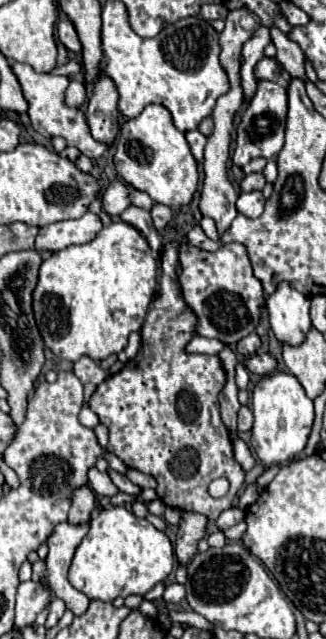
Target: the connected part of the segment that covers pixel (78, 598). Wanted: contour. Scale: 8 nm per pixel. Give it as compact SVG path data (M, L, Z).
M63 521L55 527L55 531L47 539L47 545L49 545L47 581L49 581L55 597L63 599L65 605L75 615L85 613L85 609L89 607L89 599L69 583L67 571L69 571L77 545L83 541L83 537L87 533L89 533L89 523L73 525L69 521Z

